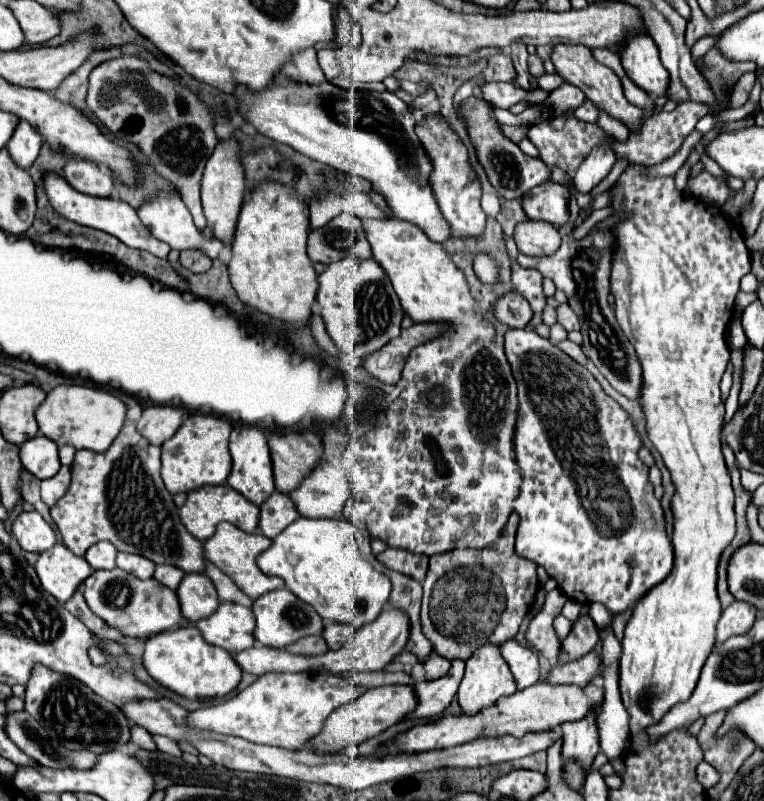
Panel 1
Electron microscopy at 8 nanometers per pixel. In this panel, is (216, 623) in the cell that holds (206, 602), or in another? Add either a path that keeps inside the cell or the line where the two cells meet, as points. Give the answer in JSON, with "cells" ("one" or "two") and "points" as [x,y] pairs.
{"cells":"two","points":[[196,625],[199,620],[214,614],[217,608],[219,608],[220,602]]}

